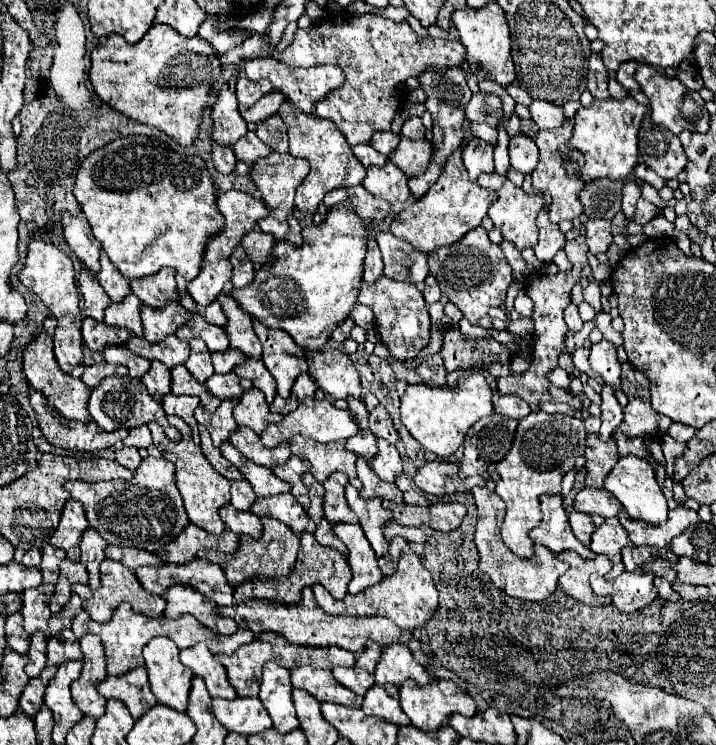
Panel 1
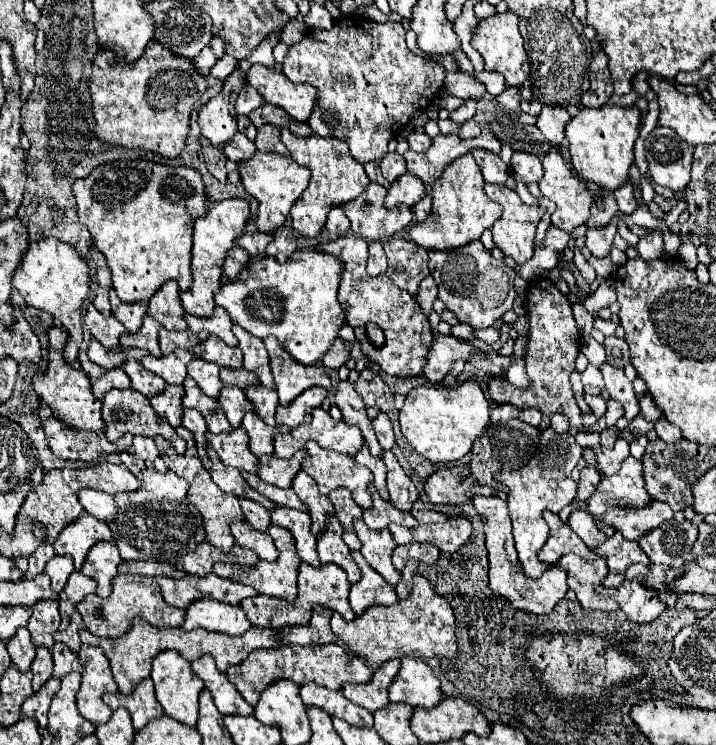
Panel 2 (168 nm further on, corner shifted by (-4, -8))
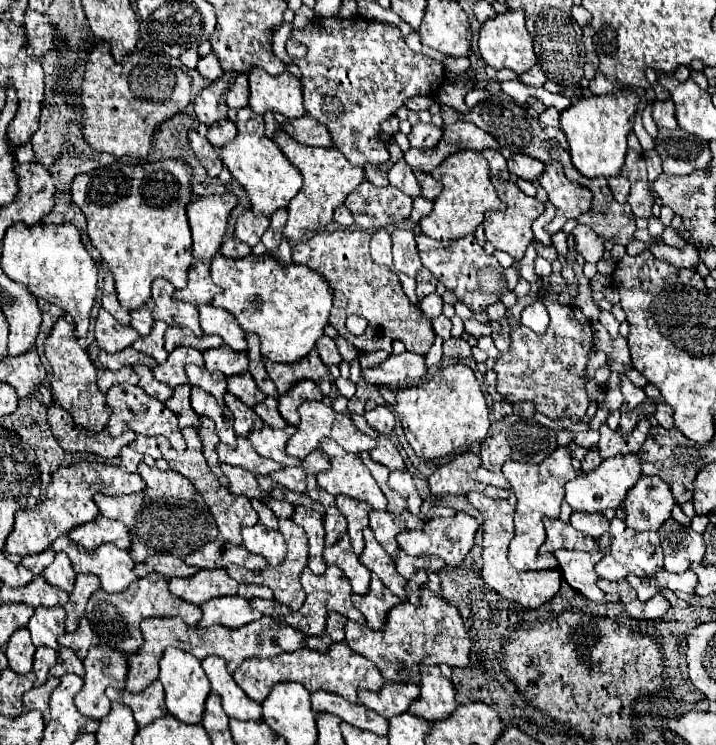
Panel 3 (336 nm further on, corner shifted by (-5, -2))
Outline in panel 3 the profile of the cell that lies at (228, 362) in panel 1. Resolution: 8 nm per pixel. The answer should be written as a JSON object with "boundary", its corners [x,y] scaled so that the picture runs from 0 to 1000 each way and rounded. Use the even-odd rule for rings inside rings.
{"boundary":[[[349,499],[327,505],[327,507],[316,507],[318,513],[318,526],[324,526],[327,532],[332,532],[338,540],[344,540],[344,545],[355,545],[360,540],[366,540],[372,532],[360,523],[355,507]]]}

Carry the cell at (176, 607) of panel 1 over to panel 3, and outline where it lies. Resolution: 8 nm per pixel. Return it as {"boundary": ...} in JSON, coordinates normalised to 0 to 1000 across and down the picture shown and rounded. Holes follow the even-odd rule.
{"boundary":[[[316,800],[316,803],[296,803],[293,808],[285,808],[282,813],[282,830],[277,840],[316,840],[316,843],[335,843],[352,832],[360,832],[366,821],[355,819],[344,803],[332,800]]]}

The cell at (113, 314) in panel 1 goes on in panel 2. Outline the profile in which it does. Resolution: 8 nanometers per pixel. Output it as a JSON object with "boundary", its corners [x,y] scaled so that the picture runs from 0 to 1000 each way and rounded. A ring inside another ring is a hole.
{"boundary":[[[203,424],[194,448],[177,448],[177,451],[172,451],[169,454],[169,467],[200,467],[211,478],[225,481],[222,440],[225,440],[225,435],[219,435],[219,430],[214,430],[211,424]]]}

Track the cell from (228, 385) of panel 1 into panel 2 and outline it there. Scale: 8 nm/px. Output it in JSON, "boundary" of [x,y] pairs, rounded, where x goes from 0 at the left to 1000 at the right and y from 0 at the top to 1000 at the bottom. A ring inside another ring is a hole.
{"boundary":[[[311,518],[309,529],[306,529],[306,542],[314,550],[323,574],[334,574],[339,558],[353,548],[353,542],[345,537],[342,526],[331,518]]]}

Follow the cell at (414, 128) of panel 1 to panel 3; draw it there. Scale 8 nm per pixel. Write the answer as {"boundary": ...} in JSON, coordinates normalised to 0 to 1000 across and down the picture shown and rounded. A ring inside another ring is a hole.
{"boundary":[[[589,164],[575,169],[575,177],[570,180],[575,199],[603,199],[612,193],[615,185],[617,185],[617,172],[606,166],[589,166]]]}

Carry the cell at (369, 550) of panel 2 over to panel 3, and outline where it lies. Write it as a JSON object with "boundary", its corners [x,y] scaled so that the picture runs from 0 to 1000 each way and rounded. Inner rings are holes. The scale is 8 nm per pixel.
{"boundary":[[[514,706],[508,711],[508,725],[511,725],[511,736],[503,744],[503,754],[514,765],[520,765],[536,781],[536,787],[542,787],[553,800],[567,805],[567,795],[564,795],[567,779],[559,770],[553,770],[550,752],[545,749],[545,744],[539,744],[539,738],[534,738],[534,730],[525,728],[522,714]]]}

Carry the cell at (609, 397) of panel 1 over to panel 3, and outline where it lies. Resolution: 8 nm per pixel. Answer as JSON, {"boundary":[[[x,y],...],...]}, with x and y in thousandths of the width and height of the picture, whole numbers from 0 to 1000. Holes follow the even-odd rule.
{"boundary":[[[841,569],[841,572],[838,572],[838,593],[835,593],[838,609],[841,609],[844,615],[858,612],[858,609],[860,609],[860,601],[863,601],[863,607],[866,607],[869,599],[872,599],[872,588],[869,588],[863,580],[852,577],[846,569]]]}

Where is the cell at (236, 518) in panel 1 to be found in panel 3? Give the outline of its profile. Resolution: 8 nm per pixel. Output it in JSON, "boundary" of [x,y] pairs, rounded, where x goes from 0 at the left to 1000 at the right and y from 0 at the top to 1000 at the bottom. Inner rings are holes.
{"boundary":[[[360,701],[358,706],[338,706],[338,722],[344,738],[369,746],[377,760],[388,760],[397,752],[399,730],[388,711],[374,711]]]}

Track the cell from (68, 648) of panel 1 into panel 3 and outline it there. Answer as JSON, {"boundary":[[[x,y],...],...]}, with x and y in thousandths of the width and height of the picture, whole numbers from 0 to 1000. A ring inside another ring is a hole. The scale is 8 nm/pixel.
{"boundary":[[[84,870],[84,875],[81,875],[81,889],[78,889],[78,894],[70,899],[70,905],[73,907],[87,907],[87,905],[92,905],[92,902],[103,902],[103,905],[109,905],[112,910],[117,907],[117,891],[115,891],[115,886],[103,878],[103,872],[98,872],[98,870]]]}

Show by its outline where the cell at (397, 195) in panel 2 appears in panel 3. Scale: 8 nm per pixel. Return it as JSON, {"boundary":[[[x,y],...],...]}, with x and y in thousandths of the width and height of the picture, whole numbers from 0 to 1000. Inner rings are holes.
{"boundary":[[[584,231],[584,234],[578,234],[578,236],[581,236],[581,239],[584,239],[584,244],[587,244],[589,263],[595,263],[598,268],[606,268],[606,266],[615,260],[617,247],[615,247],[615,244],[609,244],[601,234],[595,234],[595,231]]]}

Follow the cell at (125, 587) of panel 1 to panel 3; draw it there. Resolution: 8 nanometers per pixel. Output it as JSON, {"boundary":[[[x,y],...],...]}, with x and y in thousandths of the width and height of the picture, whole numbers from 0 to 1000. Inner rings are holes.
{"boundary":[[[212,768],[203,776],[194,776],[173,795],[165,795],[165,797],[151,797],[145,792],[131,795],[126,800],[117,827],[126,832],[128,846],[142,862],[159,864],[170,875],[182,875],[182,872],[190,875],[198,867],[198,851],[193,843],[196,832],[209,827],[251,827],[263,840],[274,840],[282,827],[282,819],[279,813],[271,813],[249,800],[240,800],[235,792],[235,779],[226,770]]]}

